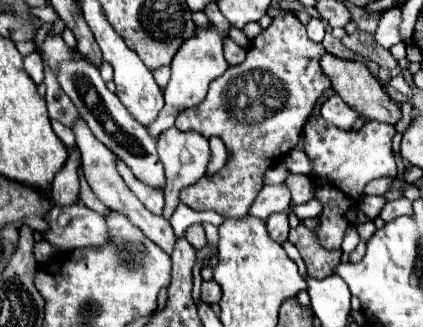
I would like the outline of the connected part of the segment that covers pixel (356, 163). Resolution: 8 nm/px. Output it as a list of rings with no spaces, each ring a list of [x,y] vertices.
[[[311,118],[303,128],[305,144],[303,150],[313,160],[313,174],[309,176],[315,184],[315,198],[323,202],[323,214],[319,216],[321,226],[317,236],[325,248],[341,248],[343,234],[349,226],[345,212],[351,204],[359,202],[367,182],[377,178],[395,178],[397,176],[397,158],[391,148],[395,136],[395,126],[385,122],[365,122],[359,132],[339,130],[321,118]]]

